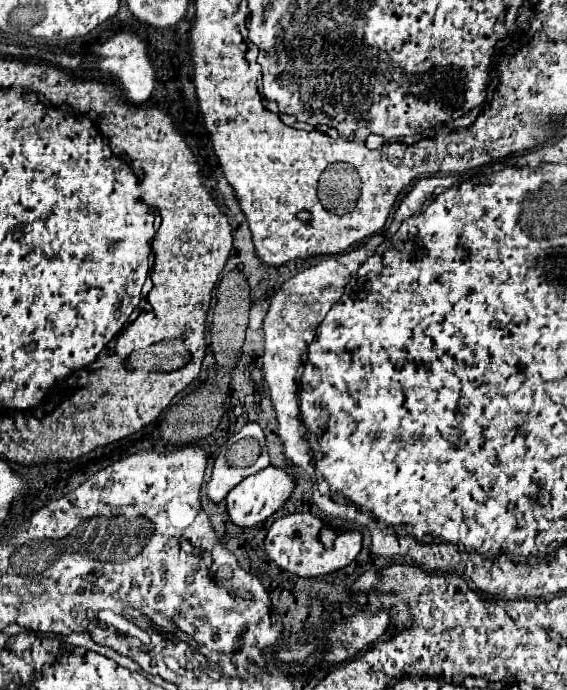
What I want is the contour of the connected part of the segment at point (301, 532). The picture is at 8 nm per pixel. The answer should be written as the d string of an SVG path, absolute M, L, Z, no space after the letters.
M310 512L282 516L270 526L270 530L266 534L266 540L264 540L264 548L266 548L268 556L280 568L284 568L284 570L288 570L292 574L306 576L306 578L330 574L334 570L340 570L340 568L348 566L358 556L358 552L362 548L362 534L358 530L348 530L348 532L336 536L332 548L326 548L320 542L322 526L324 526L324 522L318 516L310 514Z

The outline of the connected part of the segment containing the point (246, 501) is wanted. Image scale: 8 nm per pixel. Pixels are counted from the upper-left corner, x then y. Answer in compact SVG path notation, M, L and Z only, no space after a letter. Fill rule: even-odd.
M268 466L248 478L244 478L228 496L226 496L226 506L228 506L228 516L232 518L234 524L238 526L244 526L244 528L250 528L250 526L256 526L260 522L264 522L268 516L272 516L294 492L294 486L296 486L296 480L292 474L280 470L280 468L274 468L274 466Z

